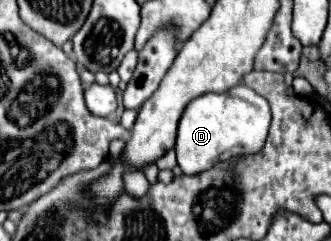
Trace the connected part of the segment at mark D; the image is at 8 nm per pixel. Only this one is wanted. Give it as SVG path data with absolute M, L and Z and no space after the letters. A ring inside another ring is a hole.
M238 84L236 88L230 88L228 92L222 94L208 92L204 96L198 96L186 106L178 122L178 136L174 146L178 166L182 168L184 174L198 174L226 158L258 152L268 136L268 126L270 126L268 102L244 84Z

